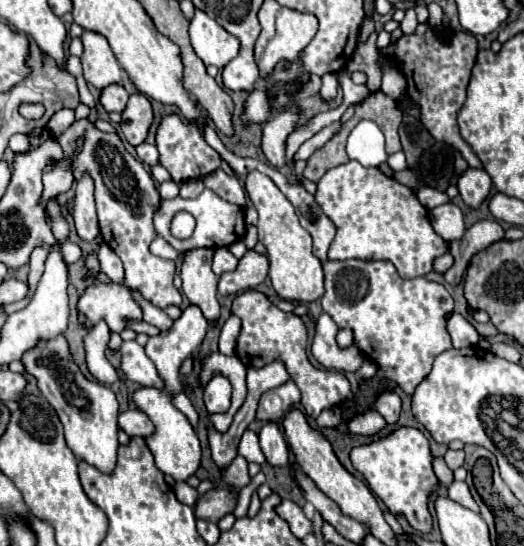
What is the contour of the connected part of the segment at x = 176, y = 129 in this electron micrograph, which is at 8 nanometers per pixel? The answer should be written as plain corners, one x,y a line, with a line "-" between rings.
168,115
162,119
160,129
156,133
156,147
160,151
160,163
170,171
176,183
184,183
188,179
202,179
208,173
216,171
222,163
220,155
204,141
198,127
188,121
184,123
178,115

